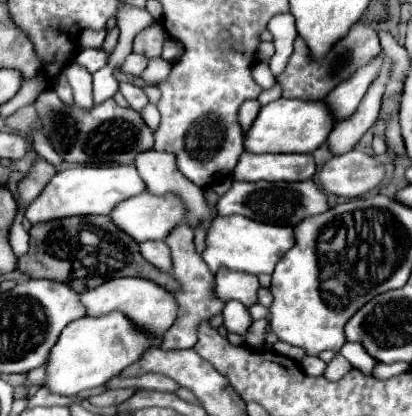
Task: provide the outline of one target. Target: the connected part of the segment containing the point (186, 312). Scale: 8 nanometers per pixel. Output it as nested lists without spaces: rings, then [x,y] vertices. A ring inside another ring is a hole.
[[[182,223],[180,227],[176,227],[168,237],[166,237],[166,243],[172,251],[172,261],[174,261],[174,269],[172,269],[172,275],[180,281],[182,285],[182,291],[176,293],[176,299],[178,299],[178,305],[180,305],[180,313],[178,313],[178,319],[176,323],[164,333],[164,345],[162,349],[190,349],[196,345],[198,341],[198,325],[202,321],[208,321],[212,319],[214,315],[218,315],[222,309],[224,309],[224,301],[220,301],[220,297],[216,297],[216,283],[214,283],[214,275],[212,271],[208,269],[208,265],[204,263],[204,259],[196,253],[196,247],[194,247],[194,231]]]

